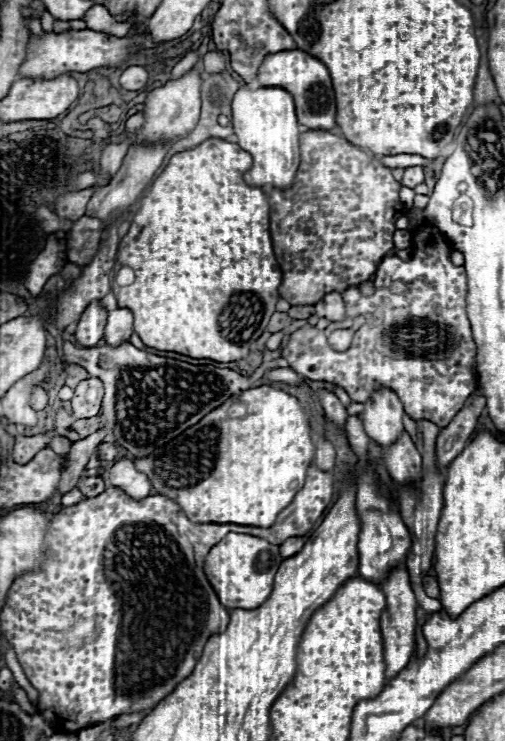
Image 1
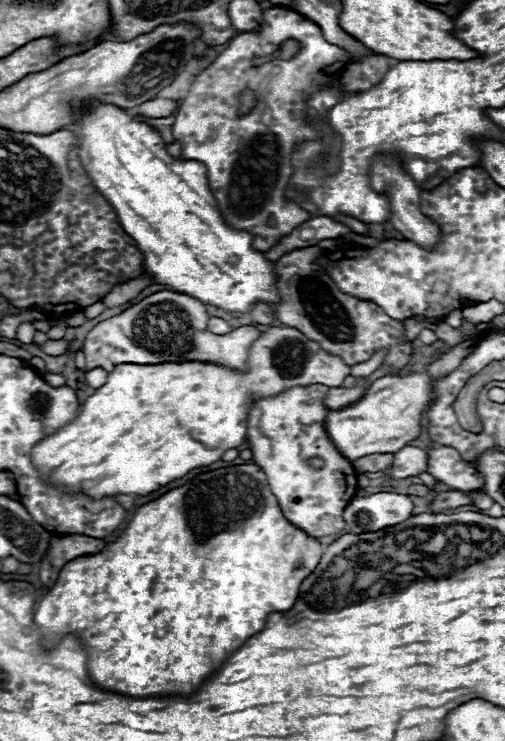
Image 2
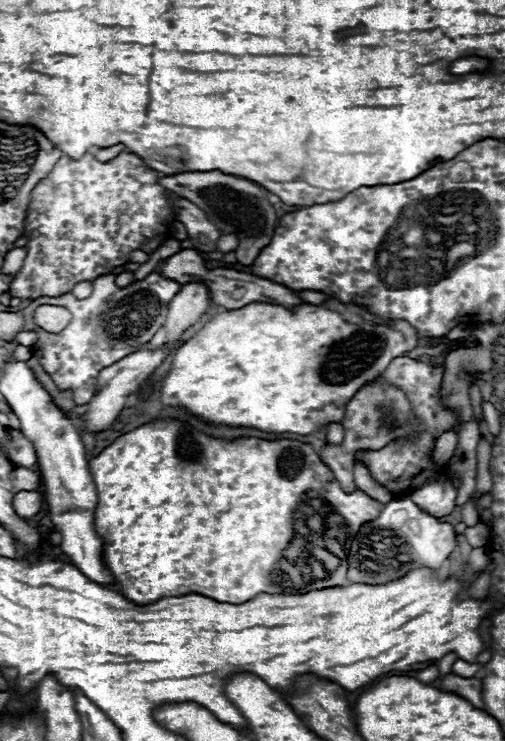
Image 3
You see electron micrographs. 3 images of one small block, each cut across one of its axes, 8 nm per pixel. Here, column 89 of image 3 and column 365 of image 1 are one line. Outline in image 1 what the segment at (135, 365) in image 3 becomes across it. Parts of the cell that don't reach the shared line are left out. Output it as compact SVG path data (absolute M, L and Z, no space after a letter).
M380 388L364 404L366 410L360 412L360 418L364 420L366 434L380 446L390 446L390 442L398 442L404 430L404 408L398 396L392 390Z

